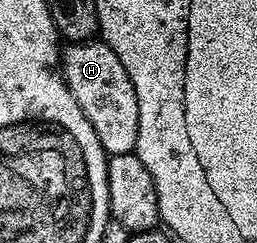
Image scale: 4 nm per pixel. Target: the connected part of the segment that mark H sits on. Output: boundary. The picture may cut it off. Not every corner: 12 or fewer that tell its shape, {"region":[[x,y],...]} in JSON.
{"region":[[101,39],[60,67],[107,157],[134,152],[136,90]]}

